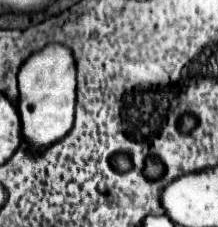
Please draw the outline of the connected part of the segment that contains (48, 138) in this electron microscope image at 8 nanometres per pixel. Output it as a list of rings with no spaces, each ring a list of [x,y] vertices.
[[[48,44],[34,52],[20,66],[20,116],[22,136],[28,144],[28,152],[40,154],[58,140],[62,140],[74,126],[76,104],[76,62],[72,50],[64,44]]]

